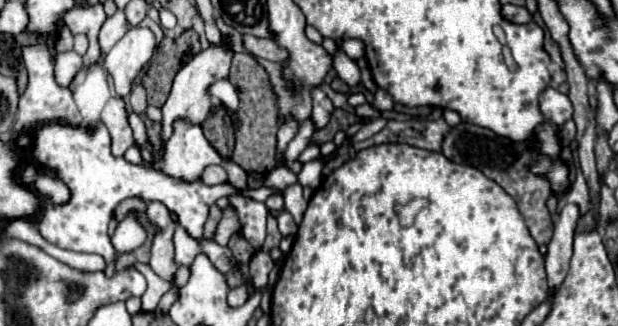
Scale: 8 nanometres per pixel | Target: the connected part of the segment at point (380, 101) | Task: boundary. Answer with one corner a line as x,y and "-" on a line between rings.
379,88
377,92
375,92
375,108
377,110
391,110
393,108
393,98
387,94
387,90
383,90
383,88

